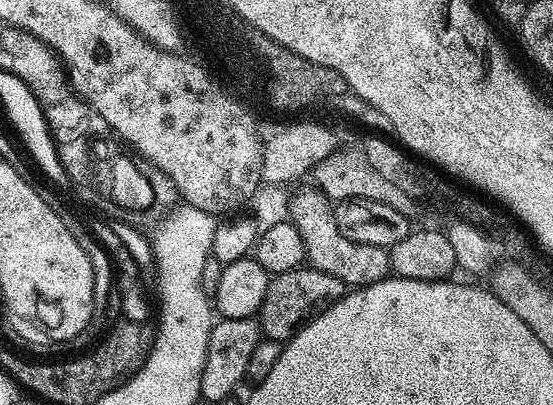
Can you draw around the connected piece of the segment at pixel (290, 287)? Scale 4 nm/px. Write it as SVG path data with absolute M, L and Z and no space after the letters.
M310 264L274 275L257 315L262 337L286 344L300 328L313 321L318 314L325 312L333 304L337 304L337 300L341 300L344 293L344 284L341 280L337 280L337 276L329 276L329 272L321 272Z

